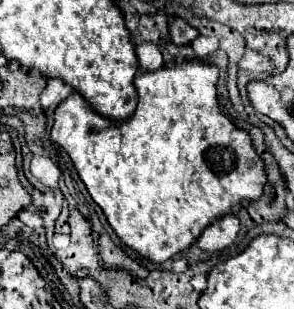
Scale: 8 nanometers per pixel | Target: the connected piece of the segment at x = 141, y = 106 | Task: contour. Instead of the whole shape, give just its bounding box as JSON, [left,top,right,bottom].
[52,61,268,265]

